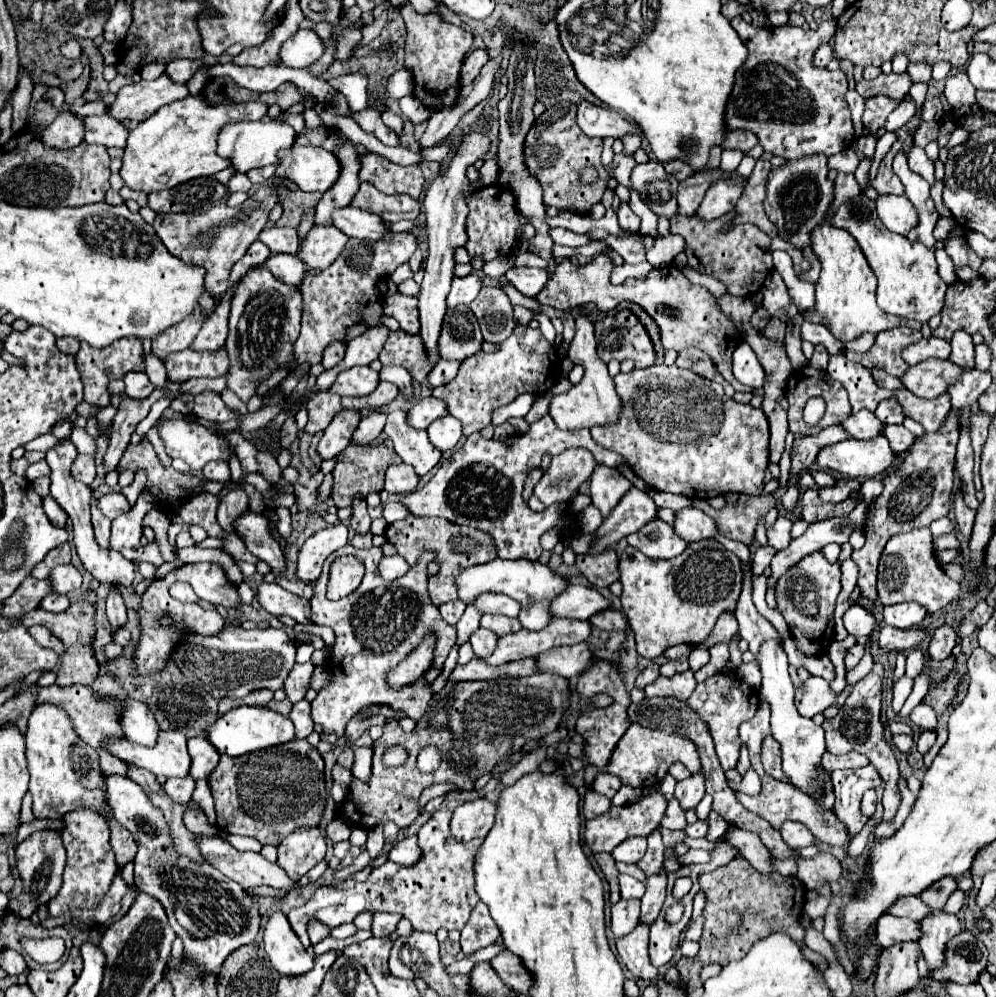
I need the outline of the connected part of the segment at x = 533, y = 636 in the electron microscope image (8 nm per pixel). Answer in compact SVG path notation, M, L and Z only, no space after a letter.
M553 618L543 630L531 632L521 628L515 634L507 634L499 638L497 648L491 656L481 658L489 666L499 666L505 662L513 662L519 658L531 658L535 654L547 652L557 644L579 644L585 642L591 634L591 624L575 618Z

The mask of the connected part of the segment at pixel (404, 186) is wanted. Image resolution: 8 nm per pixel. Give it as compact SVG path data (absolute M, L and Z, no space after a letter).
M379 154L361 156L361 182L371 182L383 194L409 194L419 198L425 186L425 176L419 164L413 166L395 166Z

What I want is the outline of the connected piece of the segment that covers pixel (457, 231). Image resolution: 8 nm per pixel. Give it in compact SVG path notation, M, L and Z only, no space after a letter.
M477 130L473 134L469 134L461 146L457 148L449 168L445 170L445 176L437 176L437 180L431 180L425 188L425 222L427 222L427 238L429 238L429 256L425 262L425 278L421 282L421 292L419 292L419 320L421 320L421 332L419 336L423 338L427 356L433 364L437 364L439 354L437 354L437 340L439 340L439 332L441 332L441 322L443 316L447 312L447 304L445 298L449 294L451 288L451 278L453 278L453 250L457 246L465 246L467 242L467 234L465 234L465 220L467 220L467 202L465 202L465 194L469 194L469 180L465 176L465 170L479 162L483 158L483 154L489 148L489 136L483 130Z

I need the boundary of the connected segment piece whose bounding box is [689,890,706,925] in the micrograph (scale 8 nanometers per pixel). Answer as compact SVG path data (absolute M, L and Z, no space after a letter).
M700 890L694 898L693 912L692 912L692 917L691 917L689 925L695 922L695 920L698 919L702 915L702 912L705 907L705 902L706 902L705 893L703 890Z

